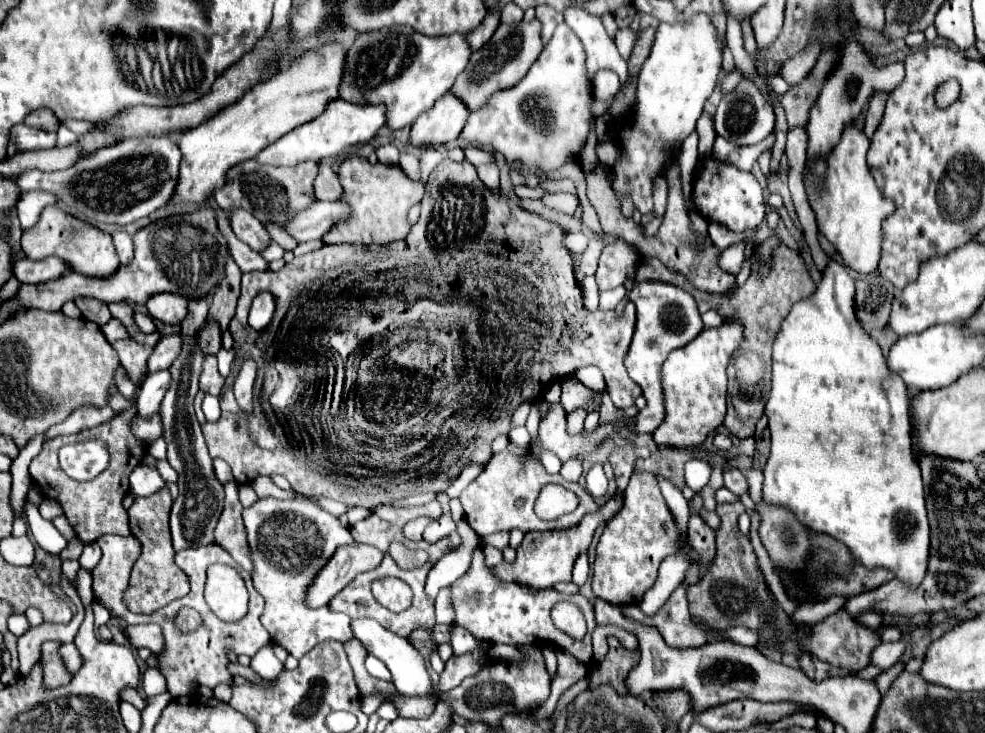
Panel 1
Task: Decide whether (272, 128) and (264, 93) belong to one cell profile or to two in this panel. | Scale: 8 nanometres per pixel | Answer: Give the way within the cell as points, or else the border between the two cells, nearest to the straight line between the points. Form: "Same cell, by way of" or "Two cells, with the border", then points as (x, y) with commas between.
Same cell, by way of (272, 111)

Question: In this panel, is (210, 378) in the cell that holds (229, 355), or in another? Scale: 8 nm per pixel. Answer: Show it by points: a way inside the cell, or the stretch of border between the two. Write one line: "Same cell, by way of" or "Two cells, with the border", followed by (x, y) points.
Two cells, with the border (216, 355), (218, 360), (219, 372), (221, 373), (221, 376), (224, 376), (226, 379)

